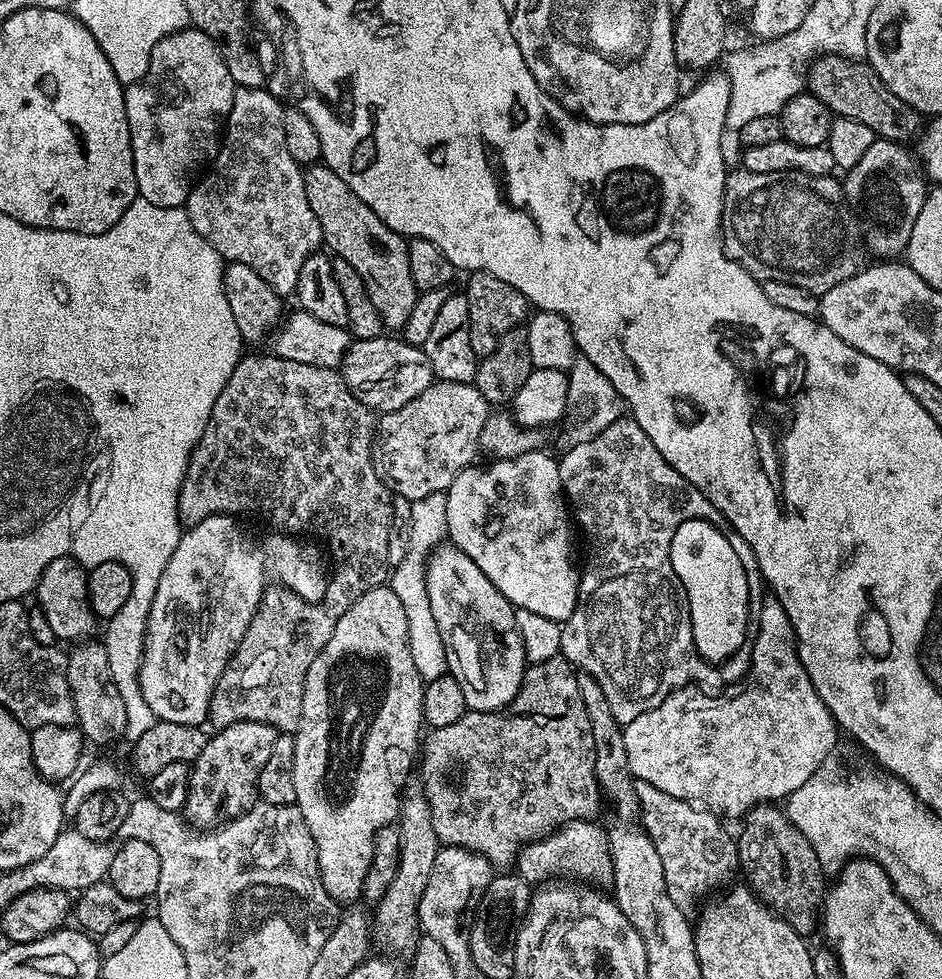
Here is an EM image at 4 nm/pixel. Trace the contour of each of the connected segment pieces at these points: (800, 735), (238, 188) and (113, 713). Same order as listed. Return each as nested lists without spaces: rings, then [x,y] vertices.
[[[768,598],[768,601],[760,608],[758,619],[760,625],[754,634],[754,650],[750,653],[748,675],[746,683],[743,685],[745,688],[741,692],[736,692],[733,696],[720,696],[715,700],[714,697],[699,692],[696,686],[685,686],[676,692],[671,692],[662,702],[662,706],[650,710],[646,714],[638,714],[638,718],[634,718],[634,722],[623,725],[629,769],[636,780],[646,782],[650,786],[658,786],[658,790],[662,790],[662,794],[670,794],[670,798],[685,800],[687,804],[706,808],[716,816],[721,818],[729,816],[730,819],[736,821],[739,821],[756,804],[787,801],[788,796],[807,782],[835,753],[832,751],[836,748],[836,732],[838,733],[836,719],[830,714],[826,702],[822,702],[818,690],[814,690],[814,686],[802,666],[800,655],[796,649],[796,631],[786,610],[782,610],[782,606],[775,598]]]
[[[237,87],[232,115],[226,121],[226,135],[207,169],[208,177],[193,183],[186,211],[192,229],[206,238],[225,261],[250,266],[250,270],[254,270],[254,274],[258,274],[258,278],[267,282],[280,297],[288,298],[298,286],[302,264],[318,251],[324,235],[314,210],[310,210],[310,202],[306,202],[304,168],[290,158],[290,149],[286,146],[286,129],[282,126],[285,105],[268,91],[267,87]]]
[[[84,642],[73,648],[76,649],[67,653],[68,681],[74,698],[76,724],[83,739],[89,745],[123,741],[126,730],[126,705],[122,702],[122,694],[118,694],[118,686],[114,686],[110,678],[110,662],[106,659],[106,646],[103,642]]]

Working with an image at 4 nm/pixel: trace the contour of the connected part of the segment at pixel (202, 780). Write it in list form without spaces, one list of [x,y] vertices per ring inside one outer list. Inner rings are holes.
[[[239,720],[236,724],[213,731],[209,735],[202,754],[198,754],[198,758],[193,760],[190,765],[192,770],[190,786],[188,787],[188,797],[182,809],[187,823],[200,830],[215,830],[229,824],[232,820],[236,820],[243,812],[249,812],[258,802],[256,791],[258,774],[262,774],[262,766],[267,761],[277,735],[274,726],[262,722],[250,722],[249,720]]]

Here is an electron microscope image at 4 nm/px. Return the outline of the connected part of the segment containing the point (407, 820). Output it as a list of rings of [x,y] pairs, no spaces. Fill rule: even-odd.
[[[416,790],[400,801],[398,827],[400,830],[400,861],[398,874],[390,884],[384,896],[375,905],[374,940],[388,952],[416,951],[416,943],[420,941],[422,929],[418,918],[422,894],[426,891],[426,882],[430,882],[430,870],[434,870],[434,858],[440,853],[440,839],[434,834],[434,824],[430,818],[430,806],[423,791]]]

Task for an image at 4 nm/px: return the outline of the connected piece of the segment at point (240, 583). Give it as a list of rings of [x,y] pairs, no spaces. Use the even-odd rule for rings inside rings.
[[[217,514],[207,516],[202,522],[191,525],[181,535],[166,570],[162,570],[162,579],[154,594],[154,606],[146,622],[144,653],[140,667],[140,685],[143,697],[154,710],[157,720],[182,722],[183,724],[203,725],[208,719],[210,698],[214,686],[226,670],[230,658],[238,650],[250,622],[264,597],[265,588],[269,587],[268,576],[276,575],[281,585],[293,596],[300,596],[308,604],[318,604],[324,599],[330,579],[326,560],[312,544],[303,544],[303,539],[292,534],[272,534],[264,541],[247,536],[240,529],[235,515]]]

